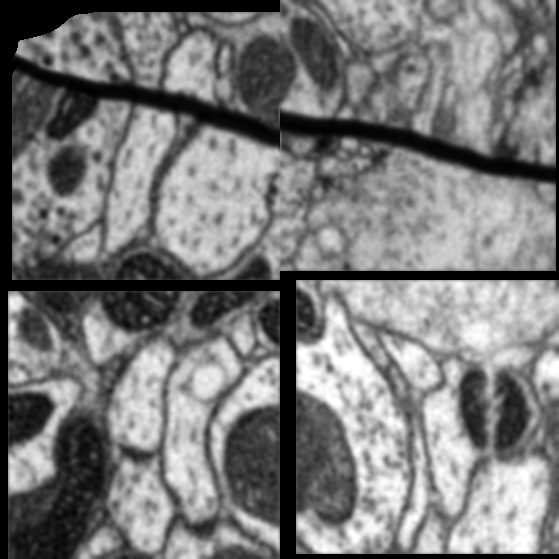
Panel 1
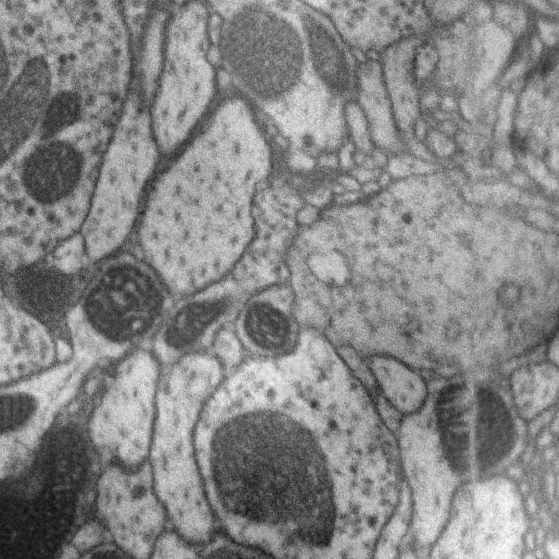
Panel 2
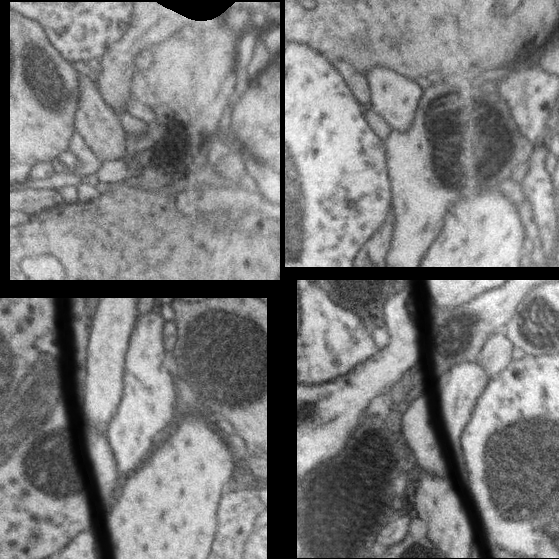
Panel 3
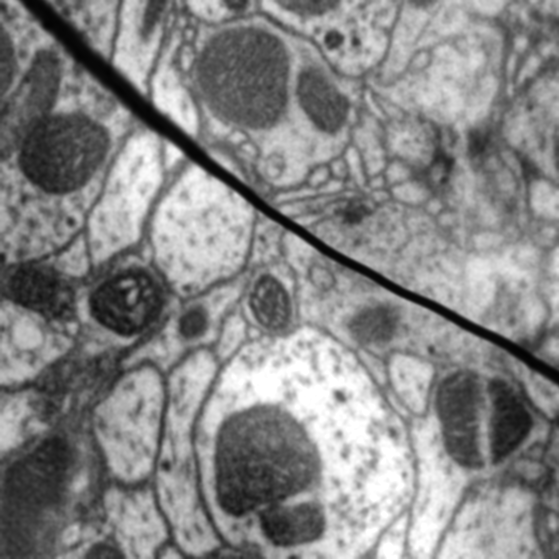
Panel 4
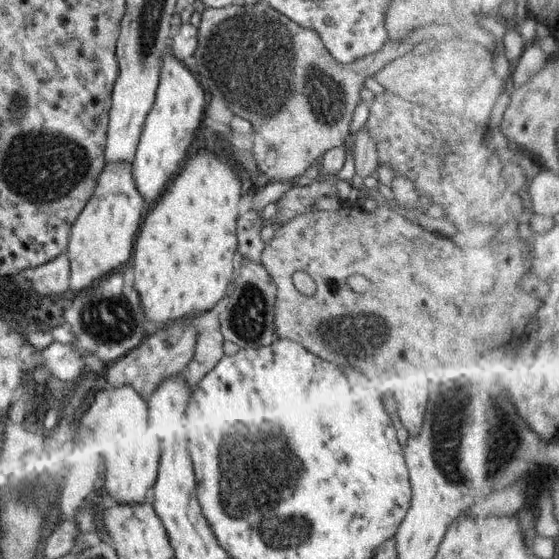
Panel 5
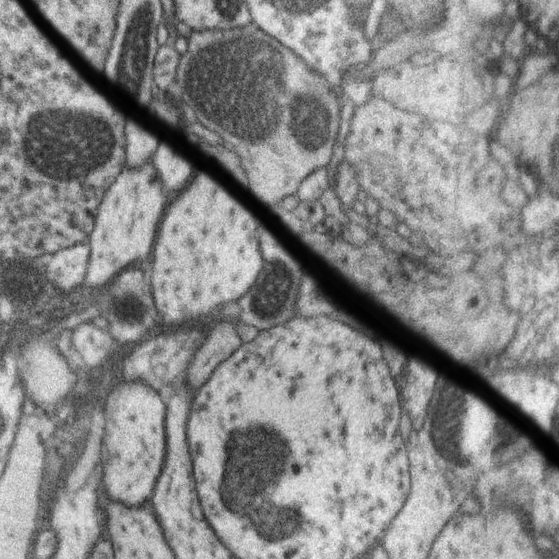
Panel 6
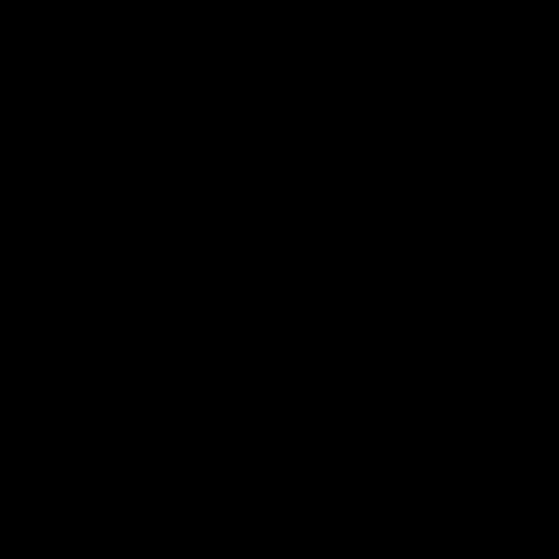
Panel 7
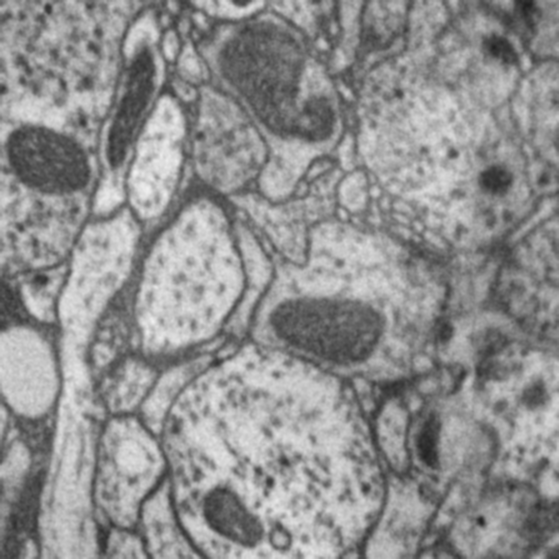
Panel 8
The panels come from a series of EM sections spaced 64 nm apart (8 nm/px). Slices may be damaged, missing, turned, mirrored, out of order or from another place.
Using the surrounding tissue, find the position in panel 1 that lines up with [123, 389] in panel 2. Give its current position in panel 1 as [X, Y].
[133, 389]

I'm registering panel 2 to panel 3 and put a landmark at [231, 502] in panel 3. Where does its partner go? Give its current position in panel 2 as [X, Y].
[264, 200]

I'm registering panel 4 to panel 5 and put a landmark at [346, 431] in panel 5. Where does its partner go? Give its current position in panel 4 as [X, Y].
[347, 422]

